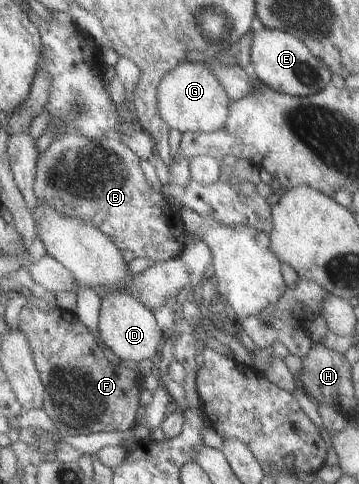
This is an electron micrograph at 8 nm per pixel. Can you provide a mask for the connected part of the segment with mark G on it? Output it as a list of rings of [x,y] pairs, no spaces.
[[[182,60],[162,77],[155,93],[159,118],[181,134],[219,130],[227,120],[229,101],[217,77],[200,61]]]

